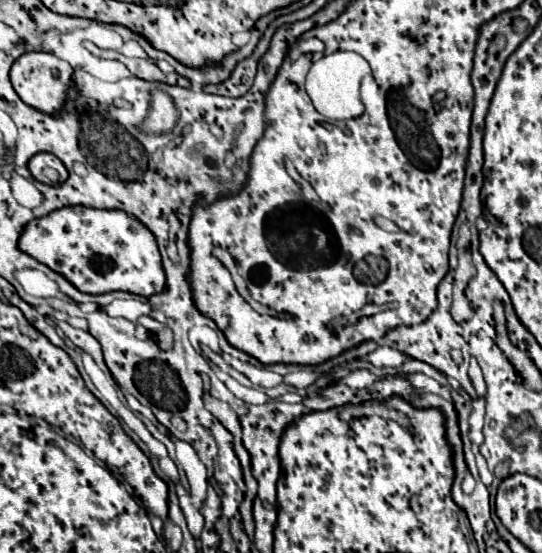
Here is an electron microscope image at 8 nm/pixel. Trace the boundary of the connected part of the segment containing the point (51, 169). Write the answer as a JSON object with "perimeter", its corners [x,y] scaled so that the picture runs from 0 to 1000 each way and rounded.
{"perimeter":[[[89,275],[66,278],[52,293],[52,307],[59,311],[59,318],[70,329],[81,329],[89,336],[107,336],[107,333],[122,329],[122,322],[125,322],[122,300],[100,278],[89,278]]]}

